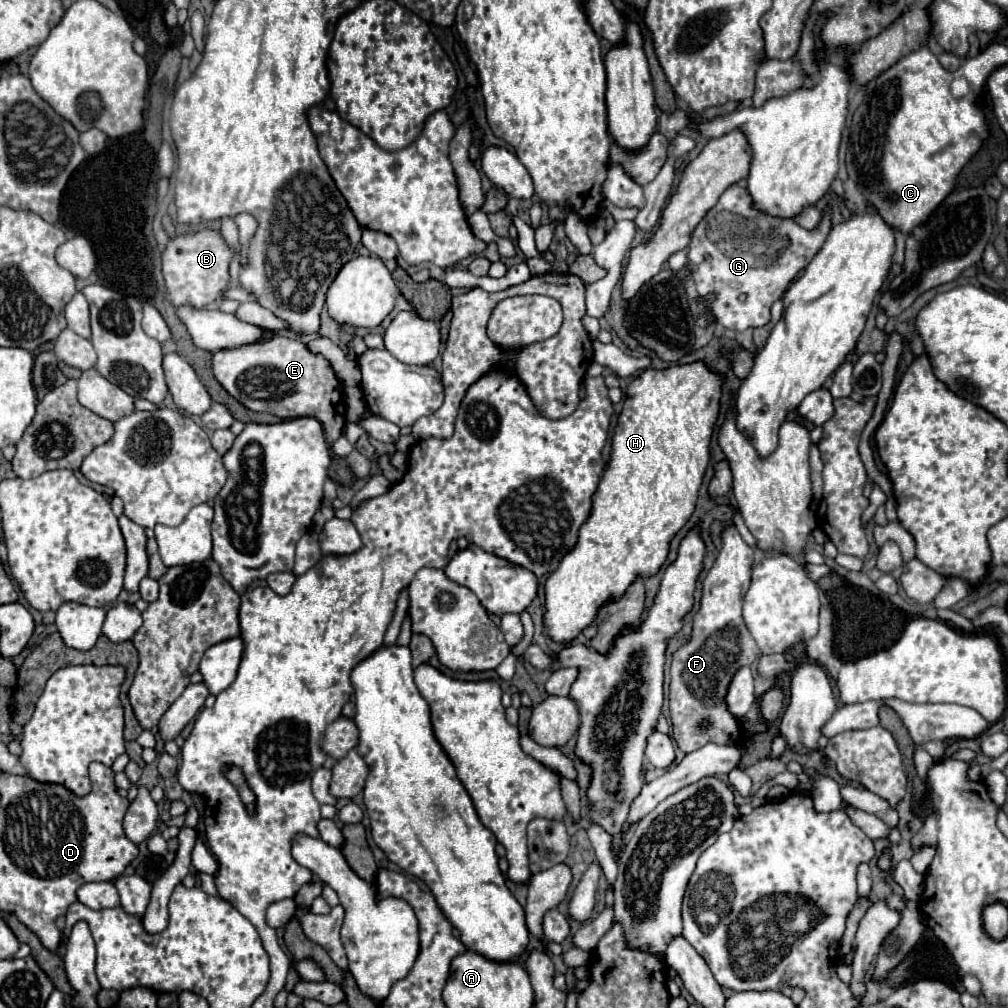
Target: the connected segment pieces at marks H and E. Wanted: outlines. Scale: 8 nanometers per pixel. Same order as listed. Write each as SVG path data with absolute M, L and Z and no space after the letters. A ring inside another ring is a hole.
M695 361L695 363L687 363L687 365L673 365L673 367L665 367L665 369L645 369L627 389L627 399L625 399L625 407L619 415L619 423L613 435L613 451L611 451L611 461L607 465L607 471L603 473L603 479L597 487L597 493L593 497L593 509L589 519L585 521L585 525L579 531L579 541L575 545L575 549L571 553L567 553L561 561L561 565L557 567L557 571L553 571L545 583L545 627L547 627L547 635L559 643L571 643L587 625L593 623L597 609L611 599L621 597L621 593L625 593L625 589L635 581L637 573L641 573L641 577L649 577L653 573L659 571L659 567L665 563L667 559L667 551L669 551L669 541L673 539L673 535L687 523L687 519L691 517L695 503L697 503L697 493L699 487L703 483L705 477L705 469L709 465L709 447L711 447L711 437L713 437L713 427L719 419L719 403L721 403L721 389L723 389L723 381L725 375L721 373L713 373L709 371L709 367L703 361Z
M283 335L241 349L223 349L213 353L215 379L247 409L267 411L281 419L315 417L321 421L327 443L331 445L343 433L345 403L341 383L323 355L311 353L305 343Z

